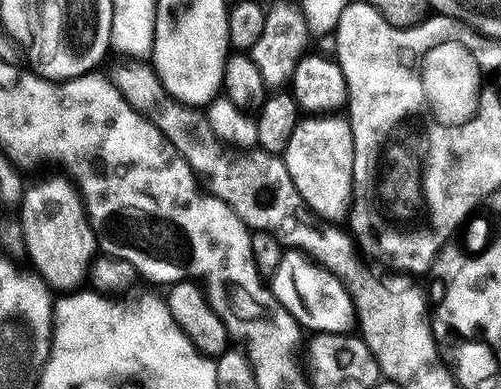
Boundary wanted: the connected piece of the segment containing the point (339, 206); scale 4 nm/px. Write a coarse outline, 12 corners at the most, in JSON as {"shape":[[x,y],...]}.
{"shape":[[344,115],[298,119],[283,159],[313,213],[346,219],[353,135]]}

